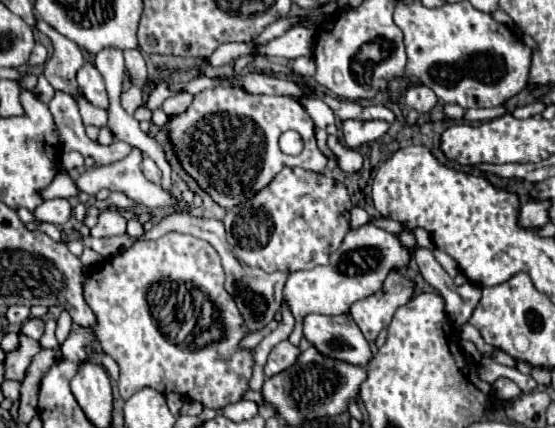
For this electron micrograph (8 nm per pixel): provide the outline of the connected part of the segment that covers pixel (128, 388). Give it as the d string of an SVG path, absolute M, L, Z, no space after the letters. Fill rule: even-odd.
M176 232L158 240L136 242L120 256L94 268L86 278L84 296L98 322L94 328L72 324L72 332L62 344L62 358L82 362L82 348L96 338L102 344L102 350L112 356L122 370L118 390L124 400L150 386L160 394L178 392L180 396L198 400L208 408L222 408L238 402L248 390L252 352L240 350L240 340L248 330L244 328L244 320L232 296L224 290L224 268L212 244ZM162 276L166 276L166 280L190 280L190 284L198 284L210 300L218 300L218 304L226 308L226 340L222 340L222 344L210 344L210 348L202 348L202 352L190 352L190 348L174 348L174 344L166 344L166 336L154 328L154 320L150 320L150 312L146 312L146 288L150 288L154 280L162 280Z

